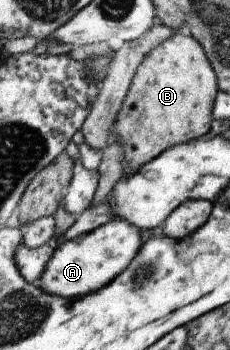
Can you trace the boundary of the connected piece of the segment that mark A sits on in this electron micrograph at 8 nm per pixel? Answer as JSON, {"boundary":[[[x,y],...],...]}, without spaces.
{"boundary":[[[114,218],[90,233],[55,242],[55,250],[50,261],[46,263],[46,269],[42,271],[37,286],[48,295],[60,295],[68,299],[84,297],[116,279],[132,263],[142,244],[138,227],[130,221]]]}

